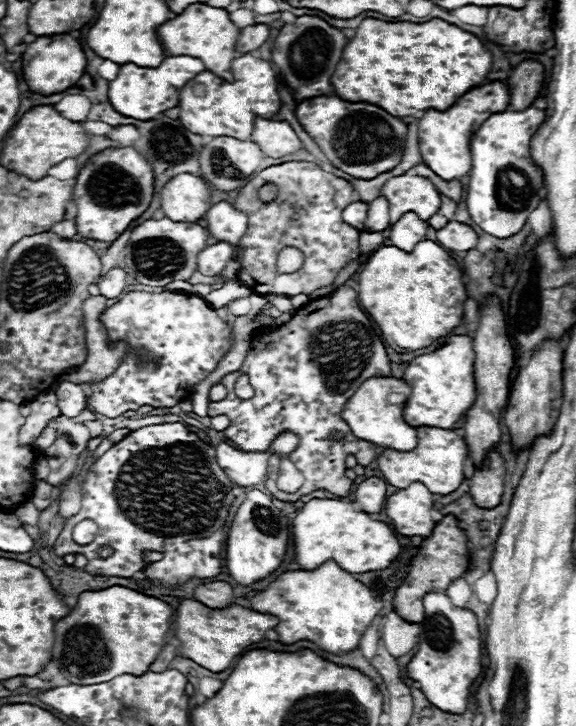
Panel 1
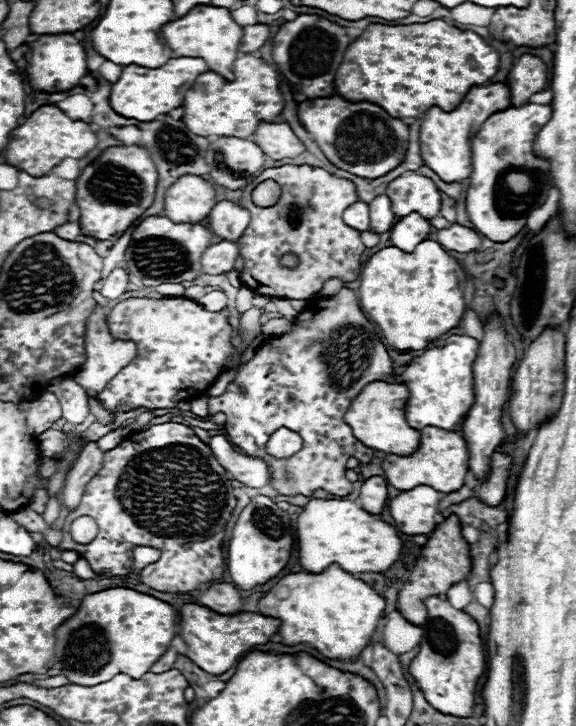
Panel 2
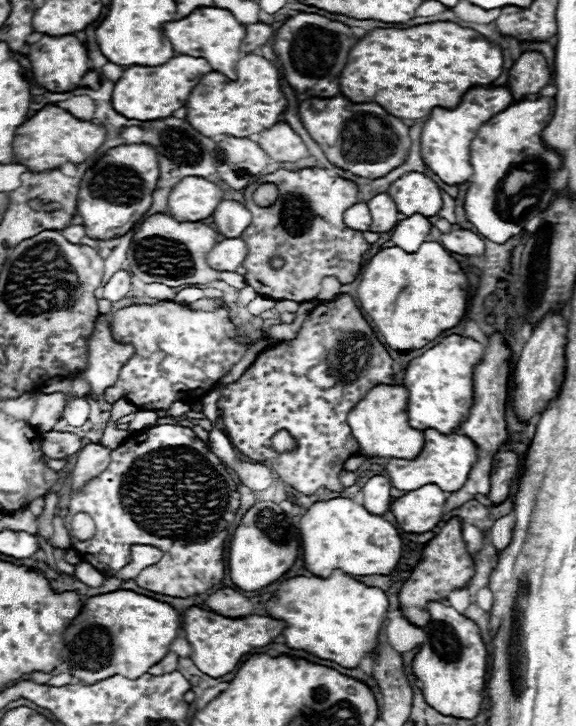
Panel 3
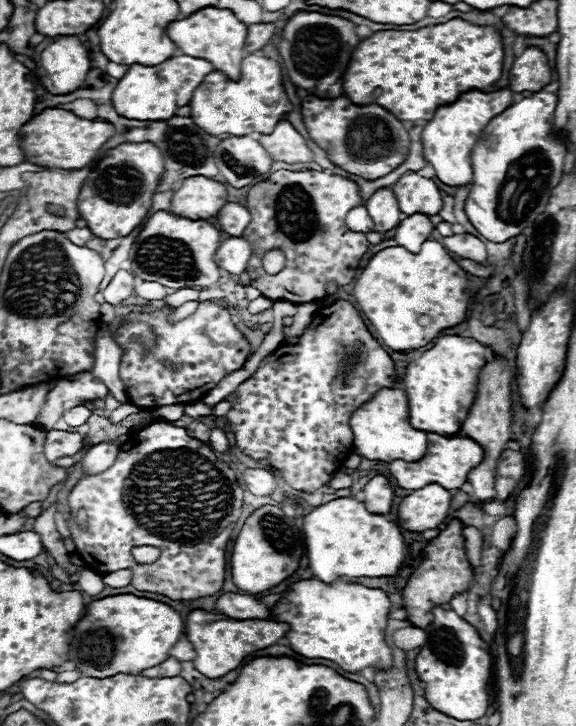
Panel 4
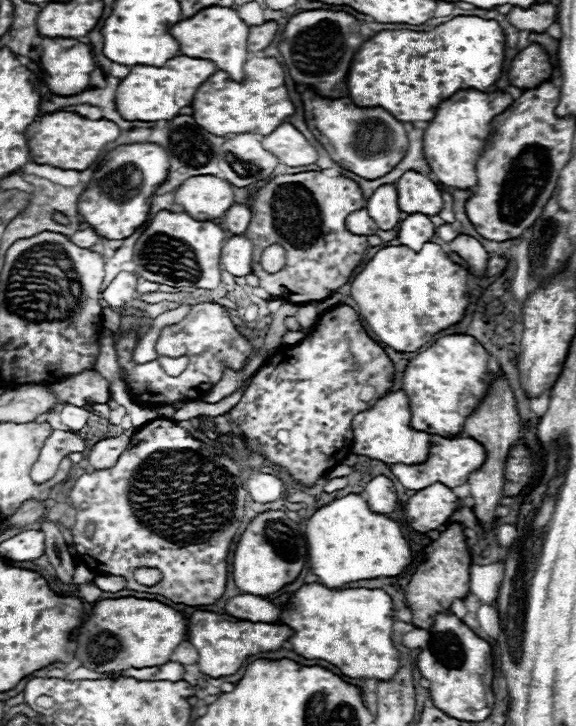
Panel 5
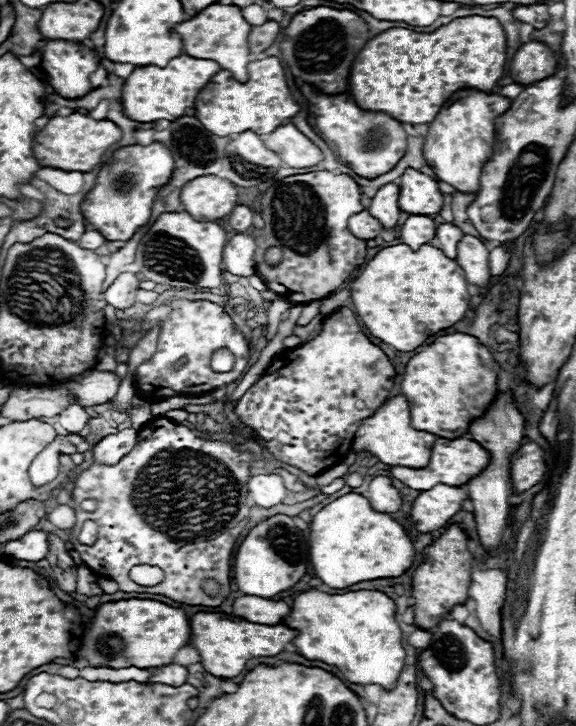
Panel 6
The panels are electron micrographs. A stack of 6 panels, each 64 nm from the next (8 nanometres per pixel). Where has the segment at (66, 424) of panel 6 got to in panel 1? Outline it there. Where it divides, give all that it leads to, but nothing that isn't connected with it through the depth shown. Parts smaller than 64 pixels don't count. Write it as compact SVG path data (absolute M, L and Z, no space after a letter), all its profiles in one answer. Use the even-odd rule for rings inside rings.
M60 382L54 392L58 396L58 404L64 416L76 418L86 410L86 390L80 384Z

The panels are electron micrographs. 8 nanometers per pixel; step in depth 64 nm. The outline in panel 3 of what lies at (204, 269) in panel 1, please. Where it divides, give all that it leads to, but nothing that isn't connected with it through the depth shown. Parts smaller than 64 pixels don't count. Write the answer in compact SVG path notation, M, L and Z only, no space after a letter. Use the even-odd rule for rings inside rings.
M224 238L208 254L208 264L216 270L236 272L236 268L244 262L246 254L248 254L248 248L242 238Z

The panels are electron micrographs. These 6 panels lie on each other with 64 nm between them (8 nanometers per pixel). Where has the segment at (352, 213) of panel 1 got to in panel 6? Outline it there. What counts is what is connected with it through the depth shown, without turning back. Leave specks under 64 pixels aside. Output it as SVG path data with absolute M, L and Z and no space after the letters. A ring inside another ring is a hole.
M366 210L364 212L358 212L356 216L352 216L348 220L348 228L350 232L356 236L356 238L362 238L362 240L372 240L376 238L380 232L384 232L386 228L376 220L372 218Z

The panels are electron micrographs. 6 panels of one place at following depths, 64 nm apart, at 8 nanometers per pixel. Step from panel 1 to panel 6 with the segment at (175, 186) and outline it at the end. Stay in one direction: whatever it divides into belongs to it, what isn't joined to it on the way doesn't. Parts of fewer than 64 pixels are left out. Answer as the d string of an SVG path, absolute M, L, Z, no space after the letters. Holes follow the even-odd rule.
M198 176L182 186L180 200L196 220L220 220L238 204L238 188L218 176Z

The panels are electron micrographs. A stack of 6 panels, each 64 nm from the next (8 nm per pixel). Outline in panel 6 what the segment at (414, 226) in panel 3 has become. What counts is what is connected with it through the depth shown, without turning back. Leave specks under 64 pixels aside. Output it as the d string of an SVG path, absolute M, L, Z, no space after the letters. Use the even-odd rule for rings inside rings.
M410 216L402 228L400 228L400 240L408 244L414 252L422 246L428 244L436 234L436 224L432 222L430 216Z

